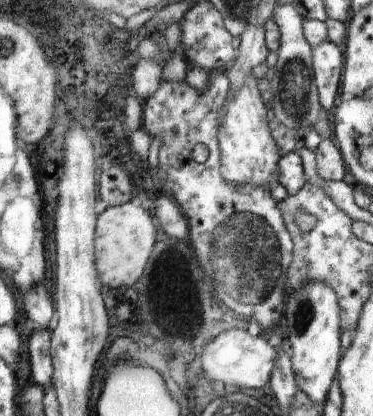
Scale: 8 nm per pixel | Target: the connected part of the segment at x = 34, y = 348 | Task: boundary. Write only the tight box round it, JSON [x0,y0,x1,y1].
[28,330,53,390]

